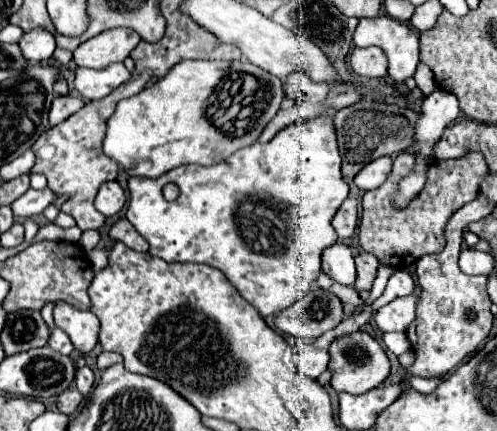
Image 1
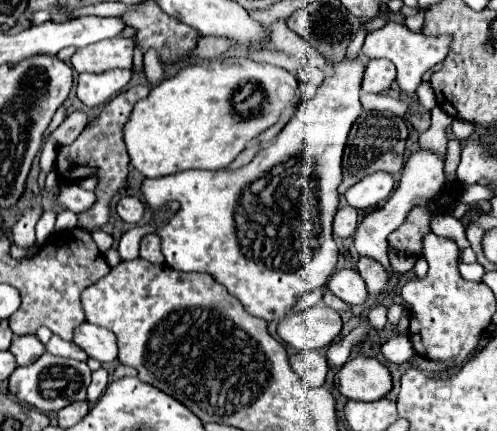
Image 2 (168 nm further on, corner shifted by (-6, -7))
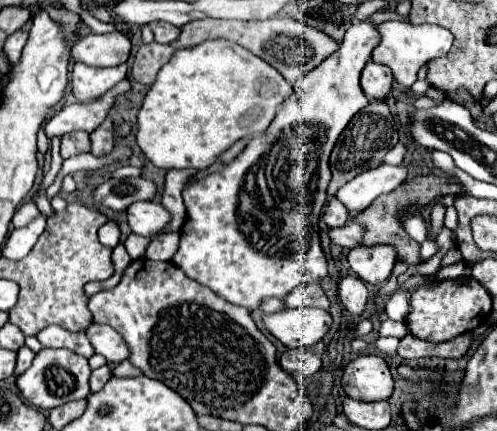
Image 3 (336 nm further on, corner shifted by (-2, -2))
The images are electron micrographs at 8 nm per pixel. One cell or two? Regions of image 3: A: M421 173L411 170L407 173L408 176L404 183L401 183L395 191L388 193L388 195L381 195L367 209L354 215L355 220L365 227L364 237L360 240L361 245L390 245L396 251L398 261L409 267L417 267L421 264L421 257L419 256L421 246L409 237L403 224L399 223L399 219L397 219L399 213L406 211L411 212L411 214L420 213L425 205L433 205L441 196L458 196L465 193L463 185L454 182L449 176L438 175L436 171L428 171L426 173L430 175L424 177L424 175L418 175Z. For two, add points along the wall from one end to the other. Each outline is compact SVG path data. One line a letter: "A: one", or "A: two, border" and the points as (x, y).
A: one

